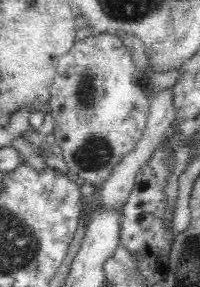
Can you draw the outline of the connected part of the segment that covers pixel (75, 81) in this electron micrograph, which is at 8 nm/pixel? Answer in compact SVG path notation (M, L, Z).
M107 32L74 41L74 46L58 59L54 81L50 86L49 103L54 119L55 143L63 151L63 161L68 171L94 186L100 186L122 157L136 147L146 128L151 102L150 97L142 91L142 76L124 42L117 35Z

